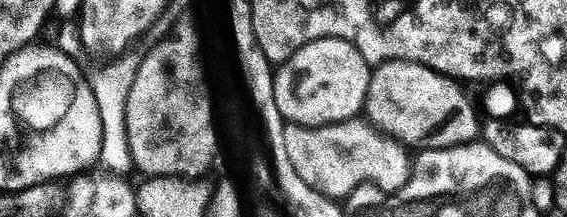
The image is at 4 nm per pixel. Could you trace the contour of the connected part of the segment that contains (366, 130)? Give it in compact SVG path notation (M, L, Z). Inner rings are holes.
M367 119L343 120L337 124L307 128L301 124L285 127L287 153L300 177L323 196L348 196L369 180L381 184L385 193L398 191L412 174L409 149L373 128Z

